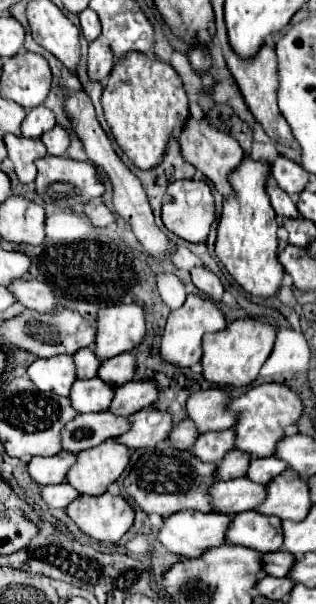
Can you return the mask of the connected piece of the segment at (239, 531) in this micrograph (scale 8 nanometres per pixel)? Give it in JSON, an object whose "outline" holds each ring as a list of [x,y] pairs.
{"outline":[[[256,511],[238,513],[230,521],[230,527],[226,531],[226,541],[260,553],[278,551],[282,545],[280,519],[264,517]]]}

